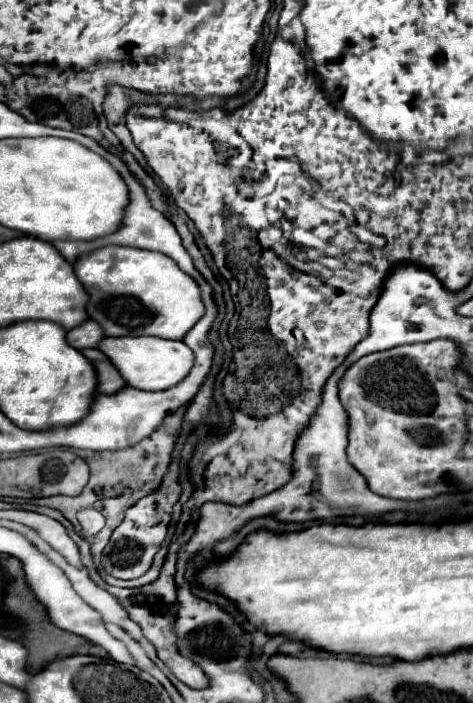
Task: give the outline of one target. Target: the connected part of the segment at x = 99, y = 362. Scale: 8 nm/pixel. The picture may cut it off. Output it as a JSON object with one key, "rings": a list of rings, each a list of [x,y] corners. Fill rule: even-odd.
{"rings":[[[82,349],[82,355],[88,357],[88,361],[92,361],[92,367],[96,369],[96,391],[100,393],[116,393],[118,389],[124,387],[124,381],[120,377],[120,373],[116,371],[116,367],[108,361],[106,355],[102,355],[98,349]]]}

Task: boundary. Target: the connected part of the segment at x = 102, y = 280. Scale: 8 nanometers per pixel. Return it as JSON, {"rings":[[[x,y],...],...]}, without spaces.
{"rings":[[[108,245],[102,249],[94,249],[92,253],[82,253],[74,261],[74,273],[90,297],[86,305],[88,317],[100,323],[104,333],[110,337],[156,335],[162,339],[182,339],[186,331],[204,315],[200,287],[196,285],[196,281],[182,269],[178,269],[178,265],[172,259],[158,251]]]}

